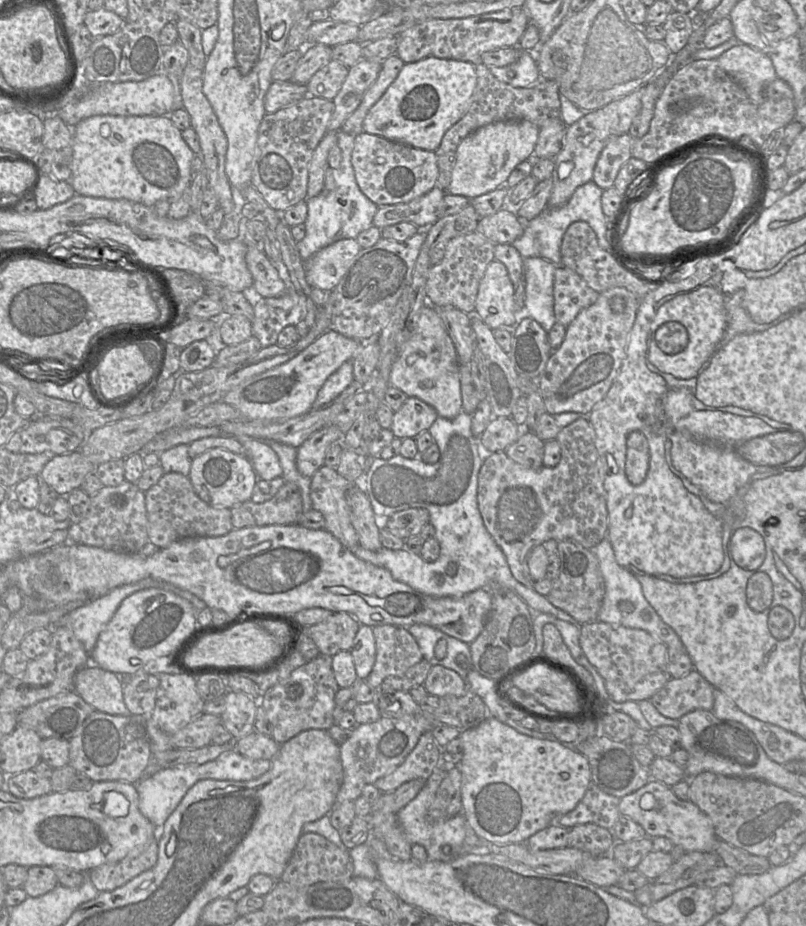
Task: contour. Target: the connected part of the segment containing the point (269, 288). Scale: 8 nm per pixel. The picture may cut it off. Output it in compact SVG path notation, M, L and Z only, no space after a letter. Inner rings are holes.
M241 217L237 239L240 239L246 246L245 261L253 277L253 286L264 298L283 296L287 293L287 286L281 279L276 266L267 258L249 232L247 220Z

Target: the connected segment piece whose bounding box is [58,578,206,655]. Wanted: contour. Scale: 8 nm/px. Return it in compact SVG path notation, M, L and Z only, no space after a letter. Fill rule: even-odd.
M152 578L142 579L136 583L123 585L117 588L114 588L107 594L97 599L94 599L90 602L86 602L82 607L75 609L65 616L58 625L64 625L71 628L75 637L82 643L85 650L90 655L95 645L97 643L98 637L102 630L107 626L109 621L112 619L120 604L128 596L145 589L158 588L168 592L172 592L175 595L187 600L195 608L196 611L201 611L206 608L206 604L199 599L196 595L192 594L189 591L181 589L171 583L165 582L163 580L156 580Z

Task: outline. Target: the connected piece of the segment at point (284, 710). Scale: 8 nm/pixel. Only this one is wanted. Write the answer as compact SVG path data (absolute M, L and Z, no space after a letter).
M319 655L295 669L286 680L269 688L264 696L258 694L253 699L256 699L257 708L263 708L272 725L272 739L283 744L305 730L328 730L334 724L335 695L339 689L332 658Z

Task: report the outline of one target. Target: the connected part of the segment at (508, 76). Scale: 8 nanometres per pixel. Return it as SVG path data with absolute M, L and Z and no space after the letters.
M519 45L517 48L520 50L520 57L515 63L504 67L490 66L490 72L499 81L513 87L534 87L542 80L538 64L529 51L521 49Z

